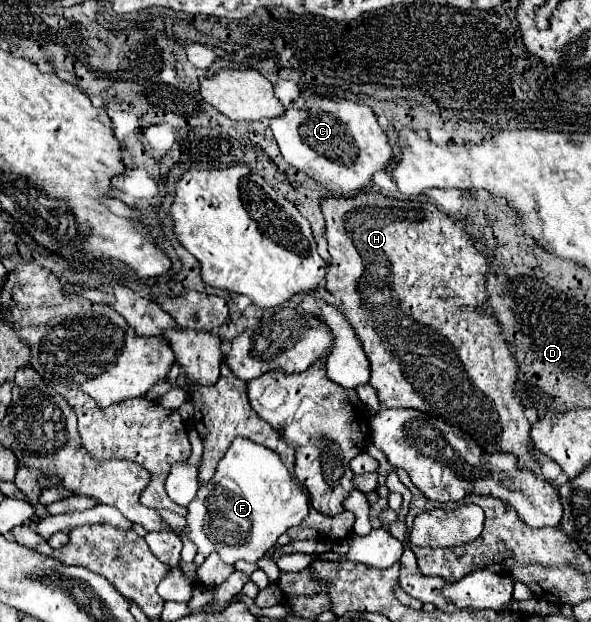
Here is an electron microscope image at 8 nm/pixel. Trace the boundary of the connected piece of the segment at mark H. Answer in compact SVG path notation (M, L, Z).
M359 192L357 196L351 198L323 198L321 200L325 224L327 224L327 242L329 242L329 254L331 262L327 266L327 276L325 276L325 286L327 290L341 302L343 316L347 322L353 326L355 334L359 336L365 354L371 362L371 380L369 384L377 390L381 406L385 408L415 408L421 412L427 412L435 418L441 418L443 422L449 422L465 434L469 434L487 454L497 454L497 452L507 452L517 456L517 466L525 470L541 470L541 464L533 458L535 446L531 444L529 438L529 420L525 418L525 406L521 406L515 390L517 390L517 378L519 378L519 366L517 358L513 358L513 350L509 350L509 344L505 342L501 322L495 318L491 308L485 308L487 304L487 274L491 270L491 258L481 252L475 246L473 236L467 232L467 222L465 220L453 220L445 212L441 212L435 204L431 202L419 202L419 200L403 200L403 198L387 198L377 192Z

